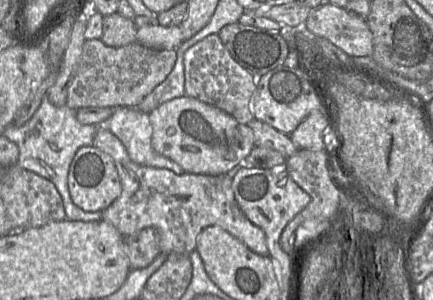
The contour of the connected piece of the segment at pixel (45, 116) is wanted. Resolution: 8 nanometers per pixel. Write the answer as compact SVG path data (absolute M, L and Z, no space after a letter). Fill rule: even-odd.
M47 97L43 98L32 118L20 127L9 125L2 135L17 144L19 158L17 165L52 182L60 194L66 217L70 221L93 222L103 220L103 212L85 212L77 207L71 198L68 187L68 172L77 150L93 145L97 128L100 126L83 125L76 117L76 110L67 105L57 107Z

